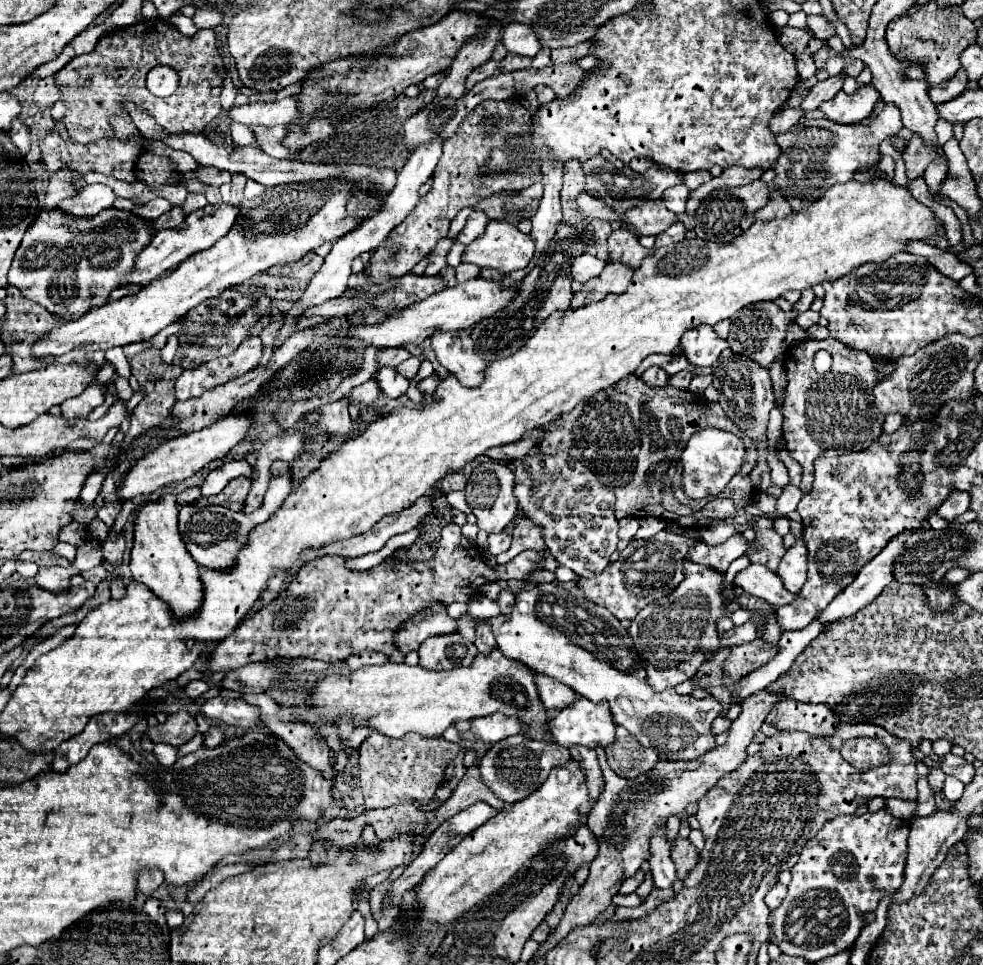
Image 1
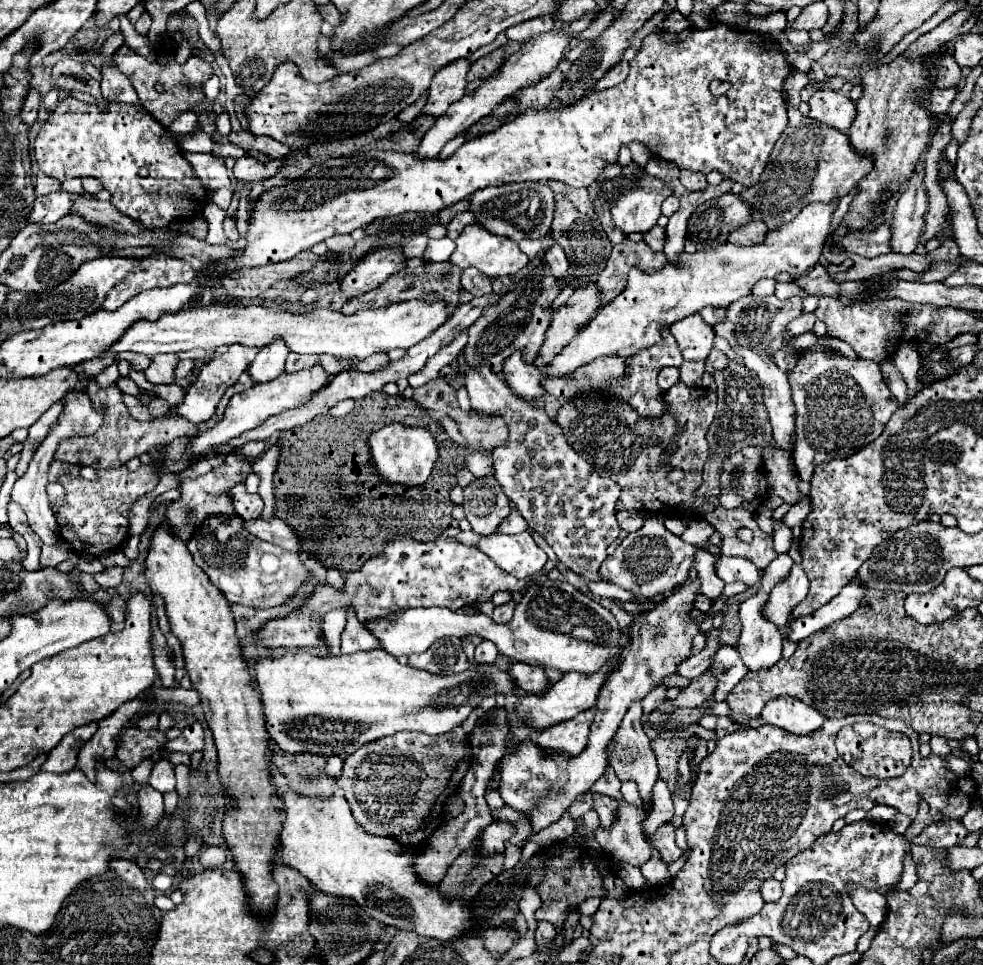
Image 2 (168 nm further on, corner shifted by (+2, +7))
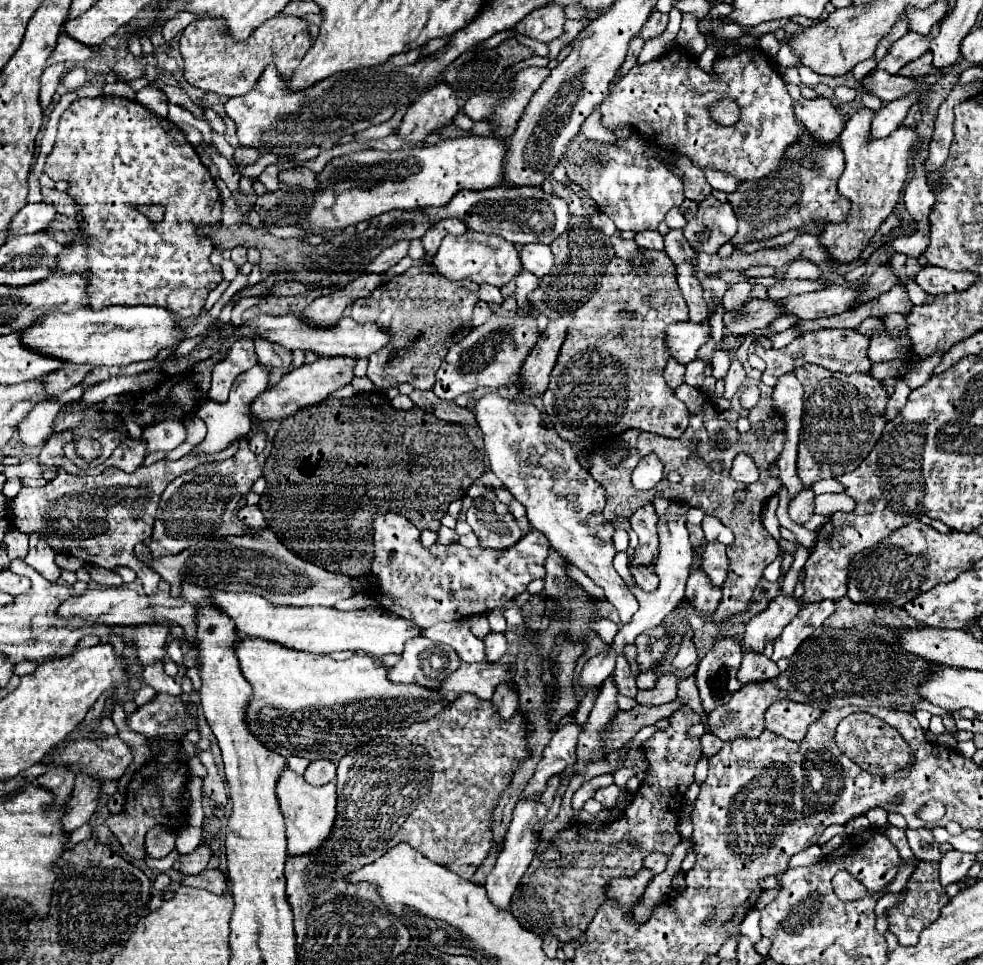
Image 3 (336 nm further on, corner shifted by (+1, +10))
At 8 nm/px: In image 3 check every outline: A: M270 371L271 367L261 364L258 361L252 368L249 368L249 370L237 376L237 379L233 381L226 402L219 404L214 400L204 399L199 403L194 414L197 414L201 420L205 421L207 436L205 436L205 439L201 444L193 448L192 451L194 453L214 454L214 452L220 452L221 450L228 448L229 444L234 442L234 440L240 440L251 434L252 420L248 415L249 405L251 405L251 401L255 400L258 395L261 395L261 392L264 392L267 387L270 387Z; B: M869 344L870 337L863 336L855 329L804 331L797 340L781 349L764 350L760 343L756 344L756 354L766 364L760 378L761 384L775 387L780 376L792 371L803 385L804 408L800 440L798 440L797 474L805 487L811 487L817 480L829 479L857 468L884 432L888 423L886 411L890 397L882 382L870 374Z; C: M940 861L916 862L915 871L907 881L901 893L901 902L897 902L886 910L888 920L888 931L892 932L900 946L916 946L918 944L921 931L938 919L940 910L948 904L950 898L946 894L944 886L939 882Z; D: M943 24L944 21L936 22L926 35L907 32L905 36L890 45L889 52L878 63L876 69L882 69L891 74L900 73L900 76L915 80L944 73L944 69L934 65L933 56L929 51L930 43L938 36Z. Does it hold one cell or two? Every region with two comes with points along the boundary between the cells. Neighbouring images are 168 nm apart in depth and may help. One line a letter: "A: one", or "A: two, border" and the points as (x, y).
A: one
B: two, border (792, 371), (797, 366), (809, 362), (832, 371), (869, 372)
C: one
D: two, border (928, 51), (925, 51), (917, 59), (909, 61), (900, 72)

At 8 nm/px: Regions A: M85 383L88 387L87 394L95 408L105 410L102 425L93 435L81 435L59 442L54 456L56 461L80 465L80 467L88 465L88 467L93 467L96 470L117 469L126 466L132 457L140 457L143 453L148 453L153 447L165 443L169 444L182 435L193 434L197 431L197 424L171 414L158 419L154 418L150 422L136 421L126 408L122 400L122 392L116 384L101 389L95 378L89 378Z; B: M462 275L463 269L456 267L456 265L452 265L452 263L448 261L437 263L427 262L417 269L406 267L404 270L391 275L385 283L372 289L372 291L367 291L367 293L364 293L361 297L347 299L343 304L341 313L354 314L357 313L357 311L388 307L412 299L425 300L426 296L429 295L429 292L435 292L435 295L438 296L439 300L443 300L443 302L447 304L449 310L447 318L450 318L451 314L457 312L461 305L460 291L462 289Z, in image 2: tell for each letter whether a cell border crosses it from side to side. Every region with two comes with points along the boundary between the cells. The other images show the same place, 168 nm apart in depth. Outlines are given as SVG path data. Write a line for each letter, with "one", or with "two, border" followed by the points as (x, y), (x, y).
A: one
B: one

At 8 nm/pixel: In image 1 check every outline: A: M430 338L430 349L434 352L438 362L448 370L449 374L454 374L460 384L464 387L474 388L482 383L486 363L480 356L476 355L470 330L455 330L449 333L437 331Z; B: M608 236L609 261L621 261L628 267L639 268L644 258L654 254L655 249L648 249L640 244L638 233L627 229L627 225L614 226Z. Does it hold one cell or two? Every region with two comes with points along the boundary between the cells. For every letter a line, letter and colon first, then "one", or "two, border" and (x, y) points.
A: one
B: one

